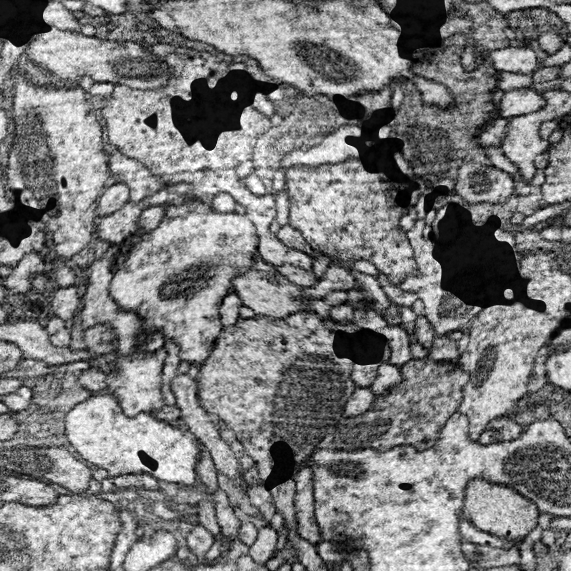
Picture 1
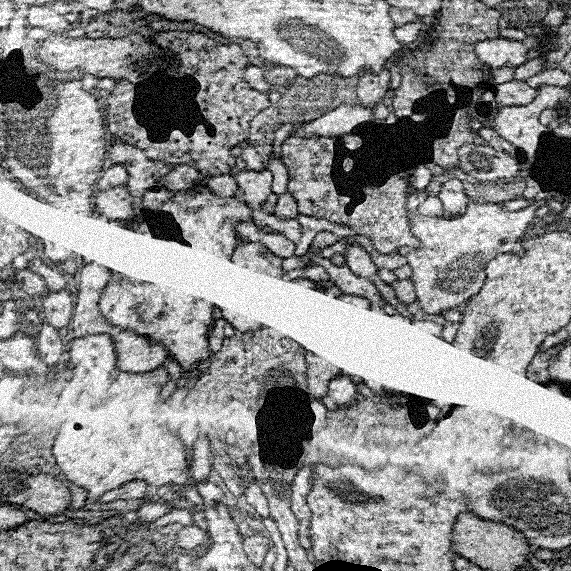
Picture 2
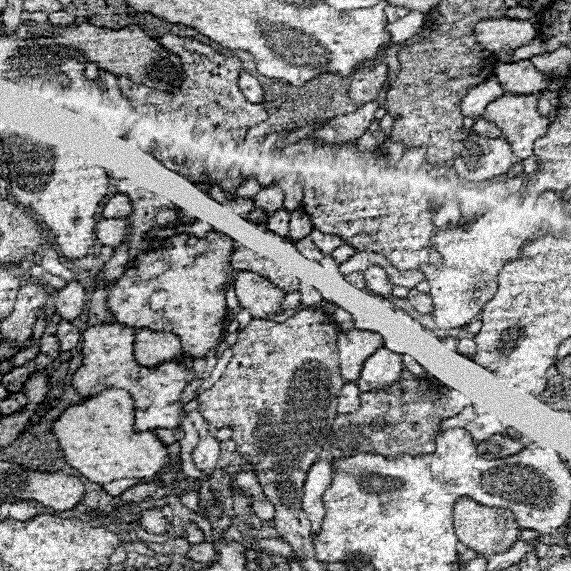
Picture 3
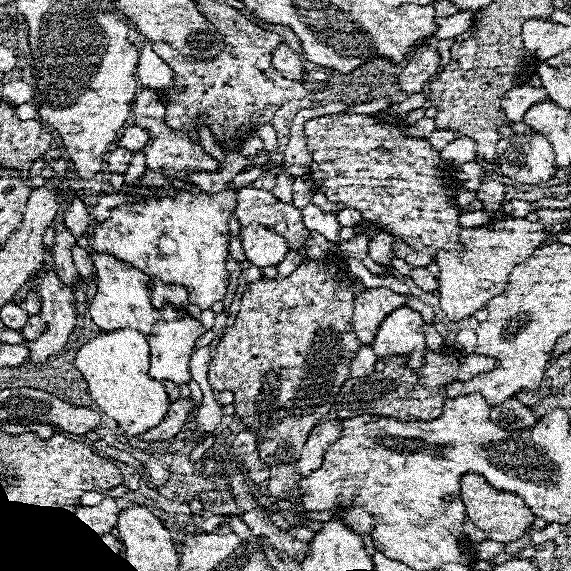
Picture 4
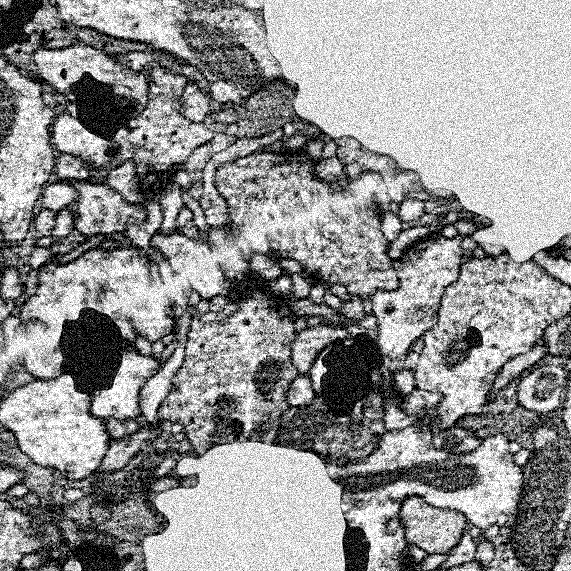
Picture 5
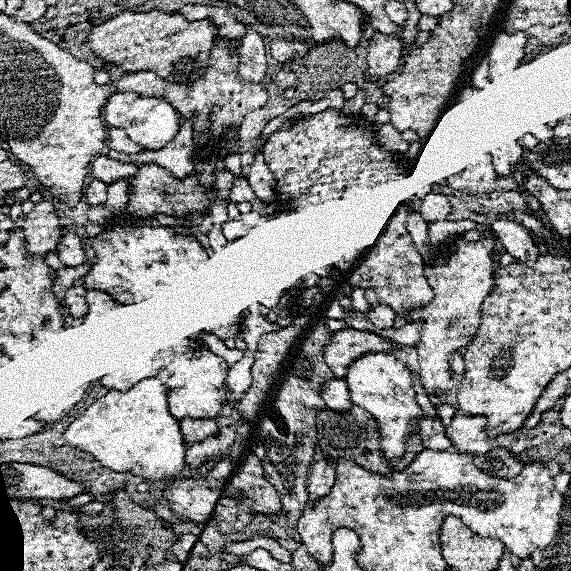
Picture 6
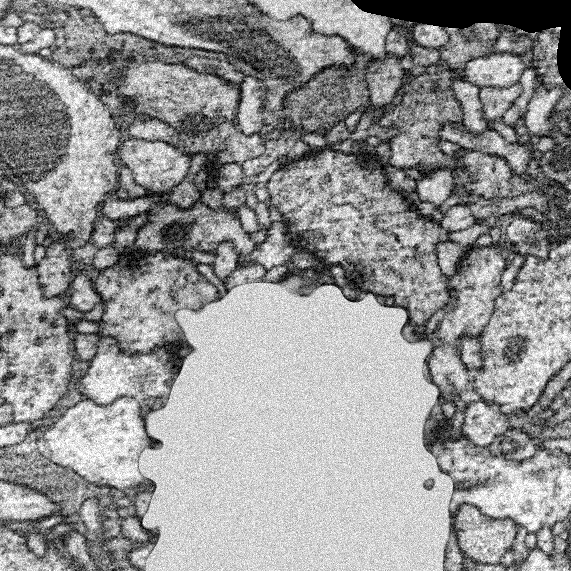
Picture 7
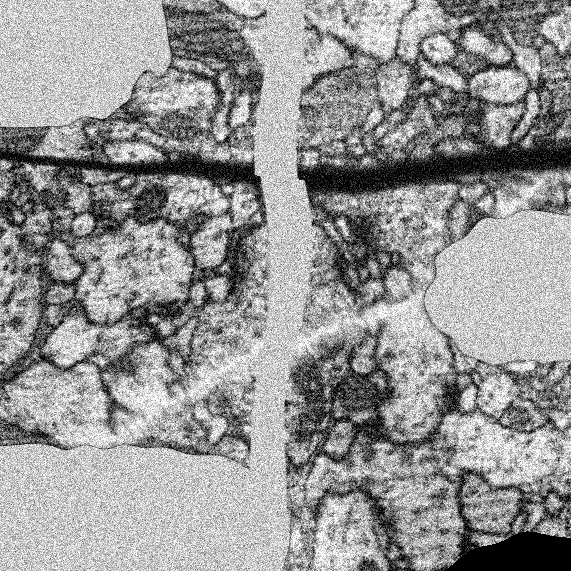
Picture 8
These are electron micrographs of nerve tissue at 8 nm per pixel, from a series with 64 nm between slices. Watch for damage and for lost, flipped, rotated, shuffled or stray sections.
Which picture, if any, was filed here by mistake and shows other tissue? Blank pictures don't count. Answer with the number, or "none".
none

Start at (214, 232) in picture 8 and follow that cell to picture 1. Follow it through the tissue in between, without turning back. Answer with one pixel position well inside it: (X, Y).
(267, 293)

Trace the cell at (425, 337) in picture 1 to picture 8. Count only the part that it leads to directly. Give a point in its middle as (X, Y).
(396, 282)

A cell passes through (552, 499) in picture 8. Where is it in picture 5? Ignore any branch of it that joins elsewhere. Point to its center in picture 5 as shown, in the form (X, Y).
(485, 549)

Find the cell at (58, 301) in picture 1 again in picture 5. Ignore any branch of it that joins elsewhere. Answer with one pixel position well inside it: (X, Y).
(12, 288)

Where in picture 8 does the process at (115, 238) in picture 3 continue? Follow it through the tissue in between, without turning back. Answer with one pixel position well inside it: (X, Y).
(79, 197)

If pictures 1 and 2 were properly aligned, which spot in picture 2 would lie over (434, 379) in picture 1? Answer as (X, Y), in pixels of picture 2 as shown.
(391, 408)

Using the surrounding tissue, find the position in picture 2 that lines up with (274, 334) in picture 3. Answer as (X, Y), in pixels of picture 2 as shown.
(252, 341)

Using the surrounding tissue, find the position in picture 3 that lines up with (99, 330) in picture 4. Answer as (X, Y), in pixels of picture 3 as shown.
(77, 394)

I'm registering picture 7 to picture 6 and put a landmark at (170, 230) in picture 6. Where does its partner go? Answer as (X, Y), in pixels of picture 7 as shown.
(178, 264)

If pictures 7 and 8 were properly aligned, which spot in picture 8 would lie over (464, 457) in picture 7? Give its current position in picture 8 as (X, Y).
(473, 425)

